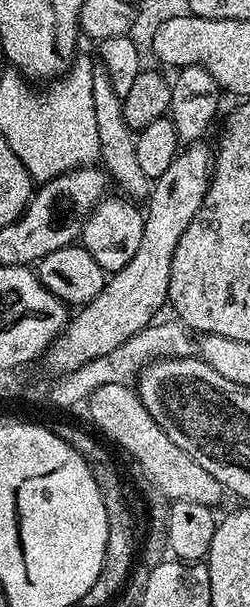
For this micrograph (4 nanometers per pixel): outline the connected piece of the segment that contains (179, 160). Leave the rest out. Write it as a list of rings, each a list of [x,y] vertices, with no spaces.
[[[197,142],[195,144],[189,144],[183,149],[176,157],[174,162],[170,162],[170,166],[166,169],[166,174],[162,174],[151,185],[151,192],[146,201],[146,215],[144,218],[144,229],[142,230],[142,242],[138,242],[138,250],[134,254],[134,258],[130,258],[130,262],[126,262],[126,266],[122,266],[120,272],[113,272],[104,281],[104,288],[98,294],[98,298],[94,298],[89,304],[83,305],[79,309],[80,312],[71,317],[68,323],[65,324],[63,332],[53,340],[52,345],[48,348],[46,353],[46,361],[48,360],[47,371],[52,374],[61,374],[78,370],[80,366],[86,366],[94,358],[98,358],[100,355],[108,354],[110,350],[114,350],[115,347],[122,346],[128,338],[134,334],[138,334],[140,330],[149,324],[153,323],[157,319],[156,311],[160,307],[165,307],[168,299],[168,287],[170,286],[170,266],[172,265],[172,259],[174,258],[174,250],[178,250],[178,238],[182,238],[182,234],[186,234],[186,226],[190,226],[190,222],[194,220],[194,214],[198,214],[198,210],[202,206],[204,201],[204,195],[208,189],[208,182],[212,178],[212,162],[214,159],[214,152],[211,147],[207,148],[207,143]]]

